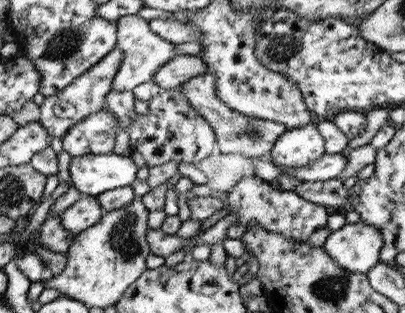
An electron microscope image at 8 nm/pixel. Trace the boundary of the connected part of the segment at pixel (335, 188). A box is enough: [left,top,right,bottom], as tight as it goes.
[292,178,350,210]

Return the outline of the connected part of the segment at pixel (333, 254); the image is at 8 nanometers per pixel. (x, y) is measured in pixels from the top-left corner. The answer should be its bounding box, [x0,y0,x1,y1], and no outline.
[321,221,382,274]

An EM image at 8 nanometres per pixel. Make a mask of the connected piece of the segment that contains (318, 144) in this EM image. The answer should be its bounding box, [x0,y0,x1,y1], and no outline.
[267,123,325,168]

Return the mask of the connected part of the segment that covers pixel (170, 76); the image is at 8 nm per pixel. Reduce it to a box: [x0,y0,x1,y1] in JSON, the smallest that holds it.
[152,55,207,89]

